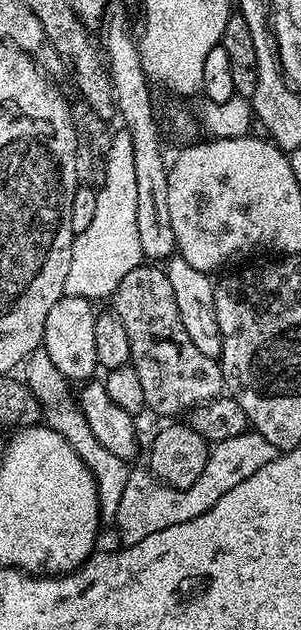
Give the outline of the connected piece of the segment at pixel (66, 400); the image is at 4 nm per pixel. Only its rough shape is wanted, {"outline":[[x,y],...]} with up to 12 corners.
{"outline":[[53,367],[28,377],[44,423],[63,434],[97,481],[102,517],[116,517],[130,465],[111,454]]}

